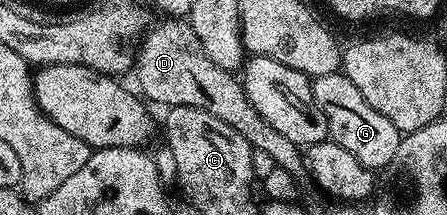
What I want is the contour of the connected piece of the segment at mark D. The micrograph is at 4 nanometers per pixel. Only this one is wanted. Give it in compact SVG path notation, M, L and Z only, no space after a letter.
M169 17L161 22L165 23L154 22L146 30L135 51L135 72L137 83L141 86L140 94L150 104L165 103L166 108L203 109L211 113L211 117L219 117L219 121L231 125L235 133L243 133L253 149L264 149L266 153L271 153L271 157L275 157L275 165L287 169L298 185L304 184L304 179L308 180L310 174L302 148L287 141L283 133L267 125L267 121L255 113L255 105L247 101L240 78L232 71L219 69L219 65L215 65L215 61L203 53L199 37L195 37L195 29L191 29L188 21L181 17Z

